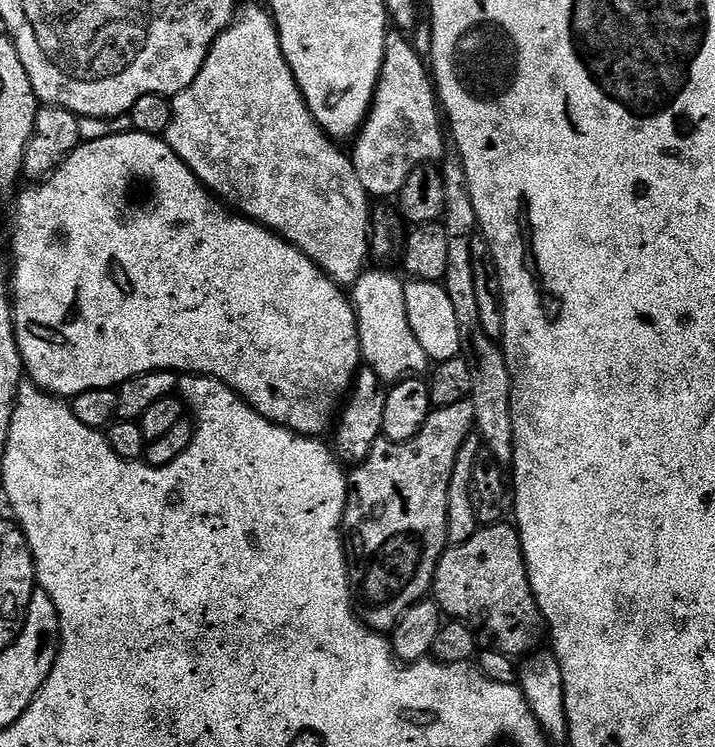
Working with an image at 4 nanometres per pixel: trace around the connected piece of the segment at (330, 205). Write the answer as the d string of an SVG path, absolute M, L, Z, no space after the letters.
M256 4L250 5L249 8L241 7L232 25L222 35L216 37L198 78L194 78L194 82L190 82L186 90L171 97L171 101L172 121L166 133L166 143L174 150L174 154L178 154L178 158L182 158L182 162L186 162L188 169L200 179L200 183L213 196L223 201L229 209L235 210L239 215L245 216L256 224L261 224L263 228L269 228L287 244L293 244L295 248L302 250L302 254L310 257L337 284L341 286L355 284L357 278L366 271L367 264L364 263L367 262L368 256L370 257L370 237L374 232L374 216L371 211L368 213L370 197L368 191L362 186L362 178L358 178L351 155L347 151L339 152L336 149L339 148L337 141L329 138L310 114L302 90L282 54L280 31L276 29L276 21L273 20L272 13L267 7L259 8Z

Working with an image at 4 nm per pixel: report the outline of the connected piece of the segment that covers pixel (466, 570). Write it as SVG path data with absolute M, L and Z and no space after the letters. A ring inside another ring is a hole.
M508 524L481 527L474 538L445 550L436 567L431 595L441 613L472 629L481 645L520 658L541 647L546 625L530 586L520 533Z

